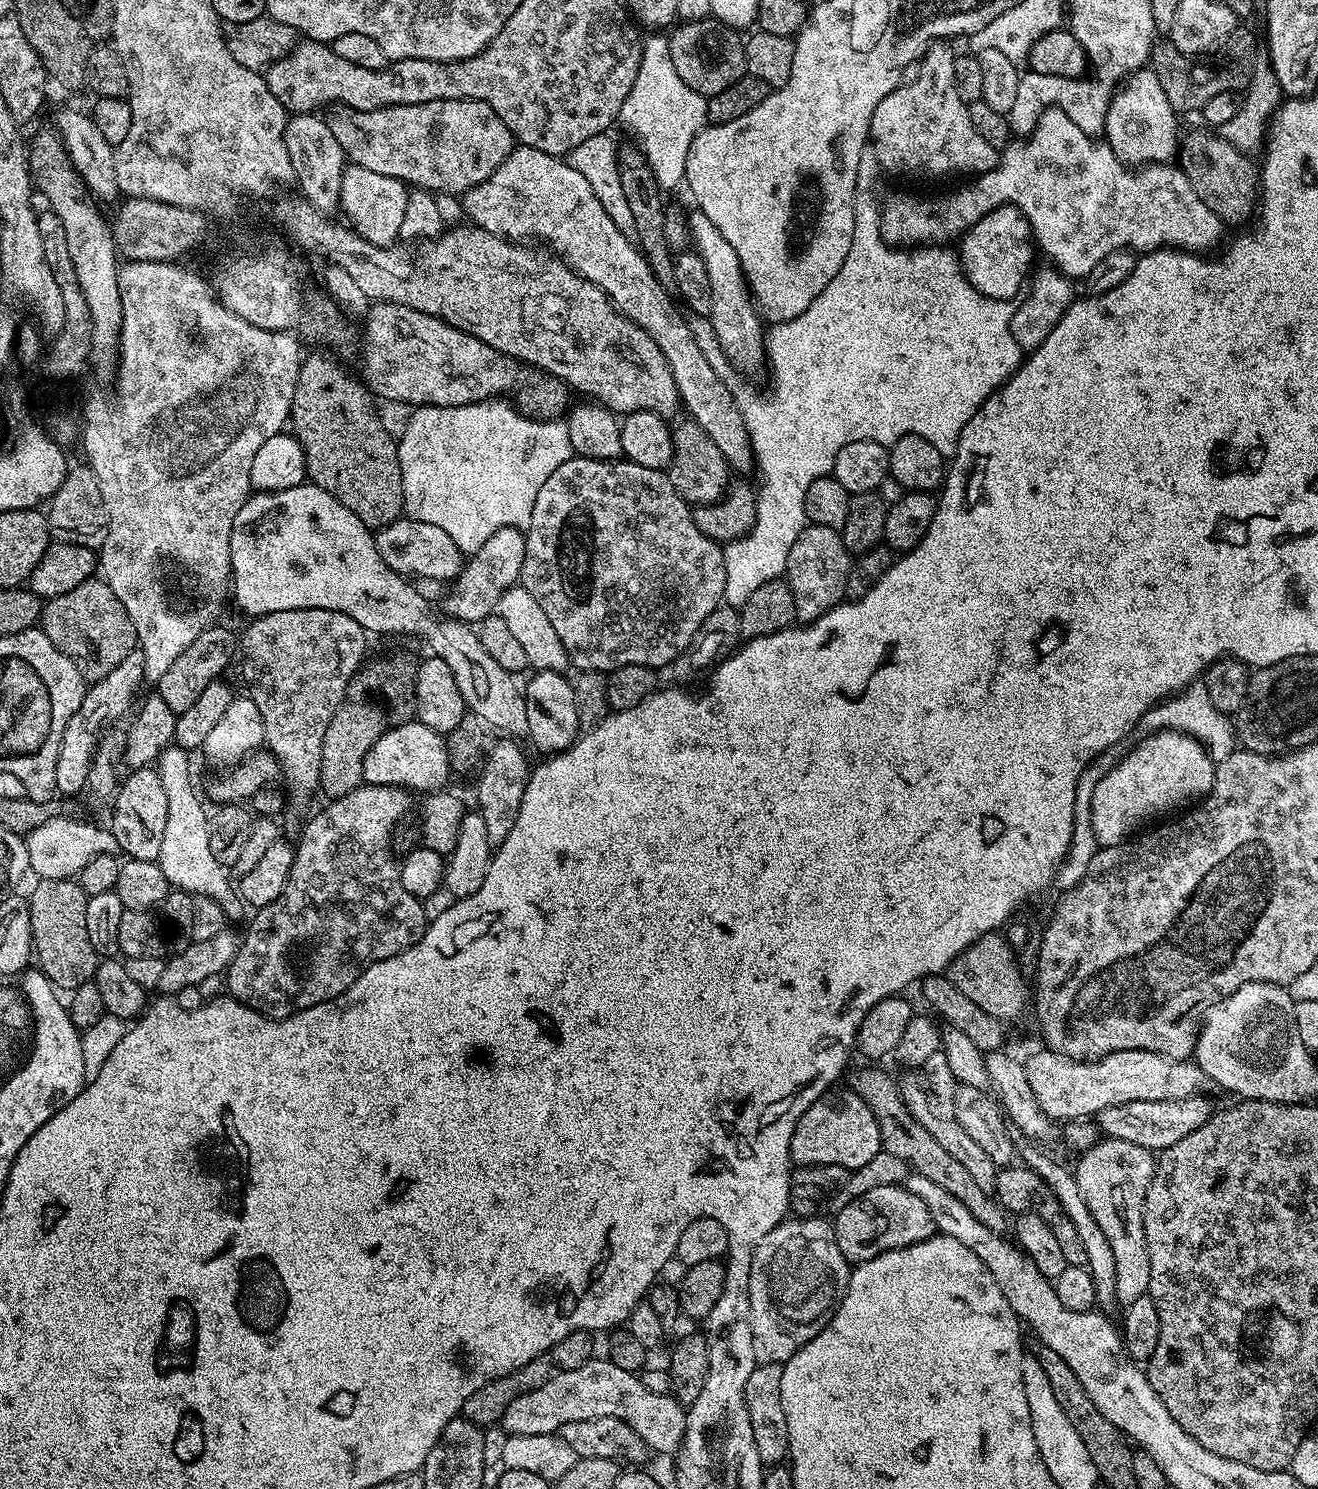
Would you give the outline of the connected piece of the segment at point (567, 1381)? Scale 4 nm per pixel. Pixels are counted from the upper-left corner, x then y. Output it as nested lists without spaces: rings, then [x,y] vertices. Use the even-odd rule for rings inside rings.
[[[593,1358],[586,1361],[578,1370],[569,1372],[557,1371],[546,1382],[546,1386],[538,1386],[538,1390],[530,1390],[530,1394],[522,1394],[522,1398],[514,1398],[506,1414],[502,1414],[499,1427],[509,1436],[518,1434],[559,1433],[566,1422],[586,1422],[586,1418],[606,1418],[613,1416],[629,1424],[643,1440],[644,1445],[653,1453],[661,1452],[668,1458],[675,1457],[686,1434],[685,1405],[675,1396],[664,1393],[656,1394],[643,1385],[641,1377],[630,1370],[622,1370],[612,1359]]]

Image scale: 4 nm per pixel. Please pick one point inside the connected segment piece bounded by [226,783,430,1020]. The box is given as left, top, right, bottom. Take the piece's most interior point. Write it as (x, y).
(344, 907)

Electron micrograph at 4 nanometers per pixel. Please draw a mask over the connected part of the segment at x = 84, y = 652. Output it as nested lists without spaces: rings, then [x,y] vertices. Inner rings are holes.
[[[93,578],[82,582],[82,586],[74,586],[67,594],[58,594],[58,598],[47,601],[40,613],[39,627],[50,638],[50,642],[78,670],[85,681],[95,682],[106,678],[126,654],[137,651],[134,622],[130,622],[130,614],[126,614],[126,606],[118,602],[114,590],[106,586],[103,578]]]

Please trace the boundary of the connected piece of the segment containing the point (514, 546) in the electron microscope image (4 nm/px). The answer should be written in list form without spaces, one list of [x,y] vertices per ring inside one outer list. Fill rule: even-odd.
[[[503,528],[490,534],[490,538],[482,542],[480,549],[467,557],[459,576],[454,581],[456,589],[453,592],[451,589],[443,597],[442,605],[444,604],[445,608],[443,611],[451,619],[465,622],[479,622],[493,615],[497,611],[504,591],[519,581],[522,562],[525,558],[526,542],[521,529]]]

